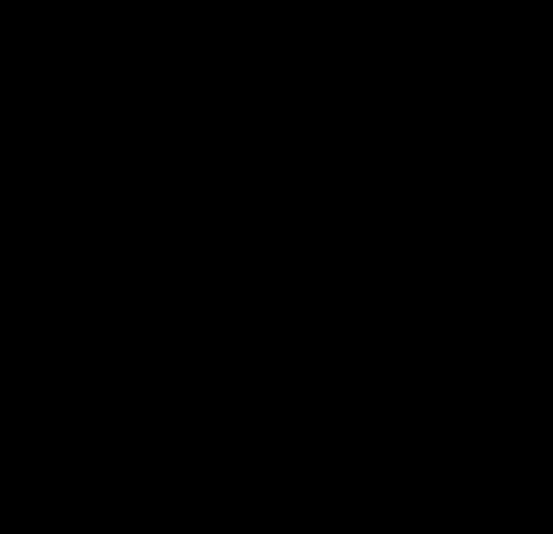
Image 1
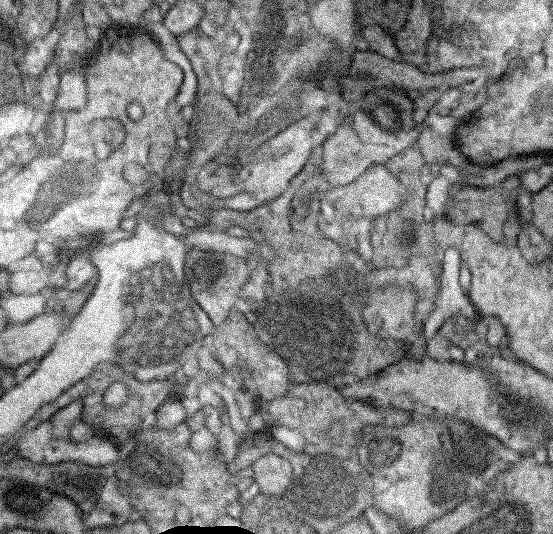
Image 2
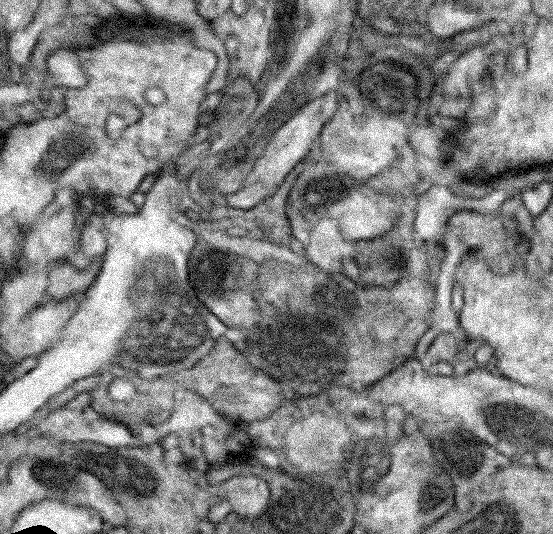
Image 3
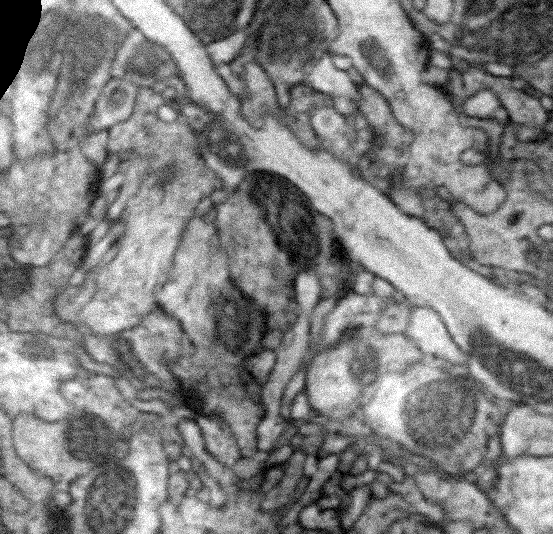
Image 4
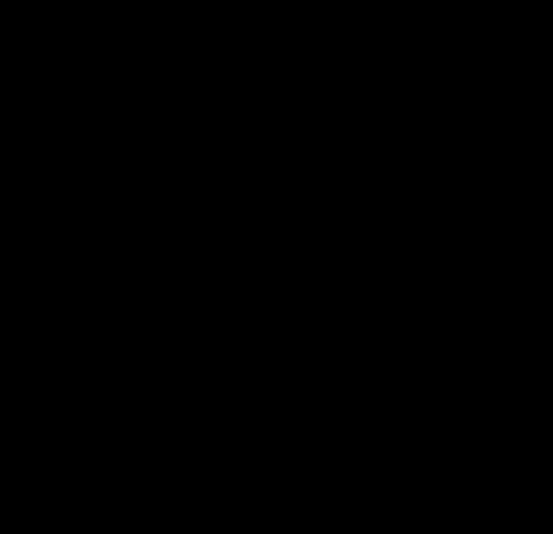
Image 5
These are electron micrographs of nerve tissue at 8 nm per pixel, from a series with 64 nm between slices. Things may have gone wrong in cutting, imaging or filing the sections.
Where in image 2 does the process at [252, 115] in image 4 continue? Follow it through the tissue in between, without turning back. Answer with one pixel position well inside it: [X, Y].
[29, 343]

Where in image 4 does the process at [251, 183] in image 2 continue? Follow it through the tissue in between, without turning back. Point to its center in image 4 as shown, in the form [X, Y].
[425, 327]

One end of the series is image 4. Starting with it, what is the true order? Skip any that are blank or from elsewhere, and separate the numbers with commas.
4, 3, 2

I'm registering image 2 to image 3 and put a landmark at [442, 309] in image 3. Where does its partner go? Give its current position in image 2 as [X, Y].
[450, 285]

